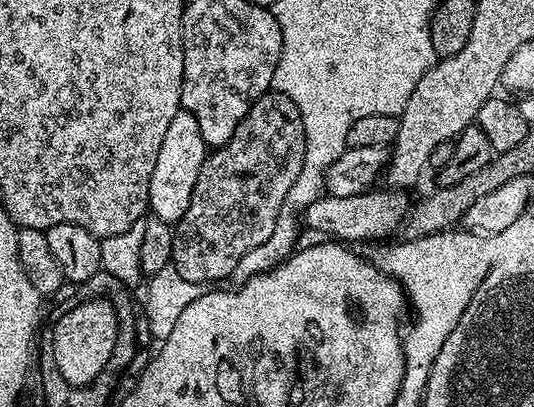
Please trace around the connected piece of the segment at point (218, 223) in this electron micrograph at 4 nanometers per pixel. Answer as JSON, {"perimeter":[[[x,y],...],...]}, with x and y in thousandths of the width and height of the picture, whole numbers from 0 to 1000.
{"perimeter":[[[509,224],[494,229],[470,263],[470,273],[463,273],[459,290],[440,312],[440,332],[433,332],[429,349],[421,356],[404,359],[386,383],[380,410],[375,413],[365,462],[358,474],[358,491],[350,504],[350,514],[326,550],[320,646],[328,654],[337,678],[348,686],[348,690],[375,700],[388,700],[395,690],[406,690],[399,695],[414,695],[419,693],[414,690],[419,681],[423,686],[434,683],[440,656],[448,656],[448,636],[455,636],[455,627],[463,627],[463,617],[470,617],[470,607],[485,607],[485,597],[494,597],[506,582],[507,568],[515,568],[519,531],[526,526],[526,511],[537,489],[537,469],[545,469],[552,440],[560,440],[560,420],[567,415],[569,388],[571,324],[567,322],[567,292],[560,283],[560,263],[552,263],[552,253],[545,253],[545,243],[537,243],[537,233]]]}

